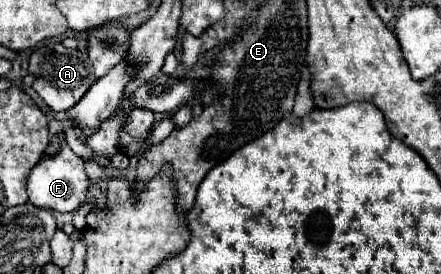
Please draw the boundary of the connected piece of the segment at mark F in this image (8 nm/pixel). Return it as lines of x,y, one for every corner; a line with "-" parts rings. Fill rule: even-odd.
62,147
62,155
56,155
54,159
40,159
38,165
30,171
28,177
30,187
30,203
42,209
54,209
60,213
76,211
84,201
90,187
90,179
84,171
84,159
72,153
70,147

